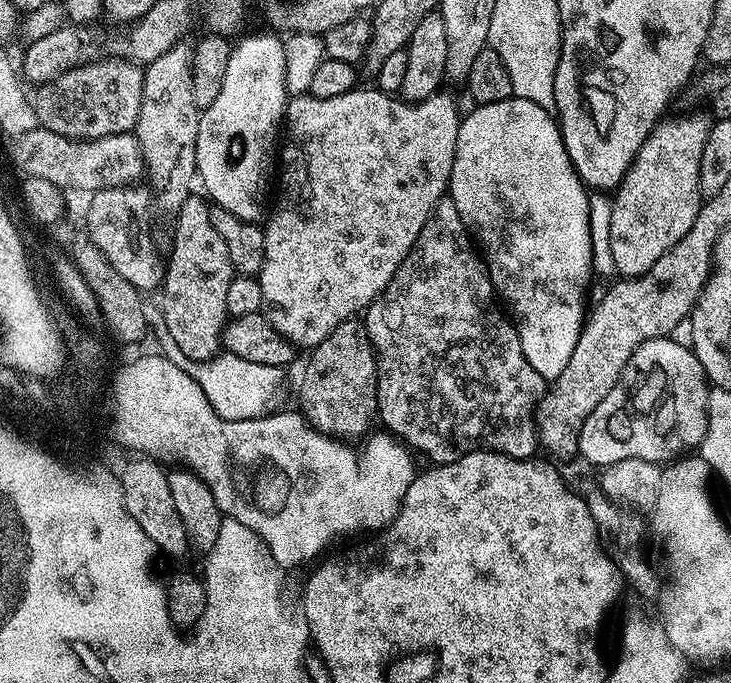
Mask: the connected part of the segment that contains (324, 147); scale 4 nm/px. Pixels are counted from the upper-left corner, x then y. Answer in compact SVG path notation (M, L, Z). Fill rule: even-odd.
M357 86L346 94L338 94L338 98L318 98L311 94L291 97L286 109L286 127L282 132L282 147L278 152L278 180L280 176L280 197L276 205L271 205L262 224L266 254L264 265L259 274L262 286L262 315L297 349L311 350L342 322L359 317L386 290L386 286L394 278L398 266L410 254L418 234L422 234L422 226L426 226L428 216L434 206L446 195L448 179L454 166L454 154L458 146L458 130L462 119L462 111L456 100L447 90L434 93L430 98L409 102L403 98L393 98L378 87L363 88Z

